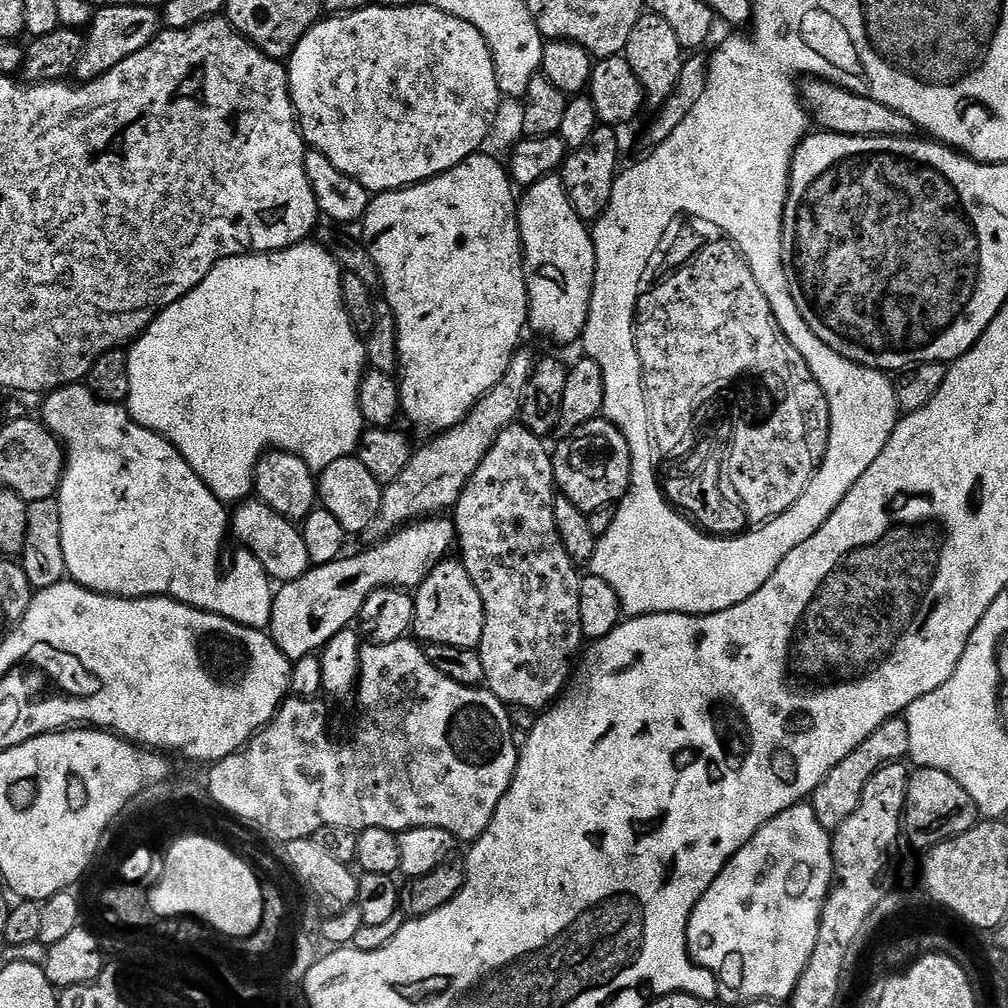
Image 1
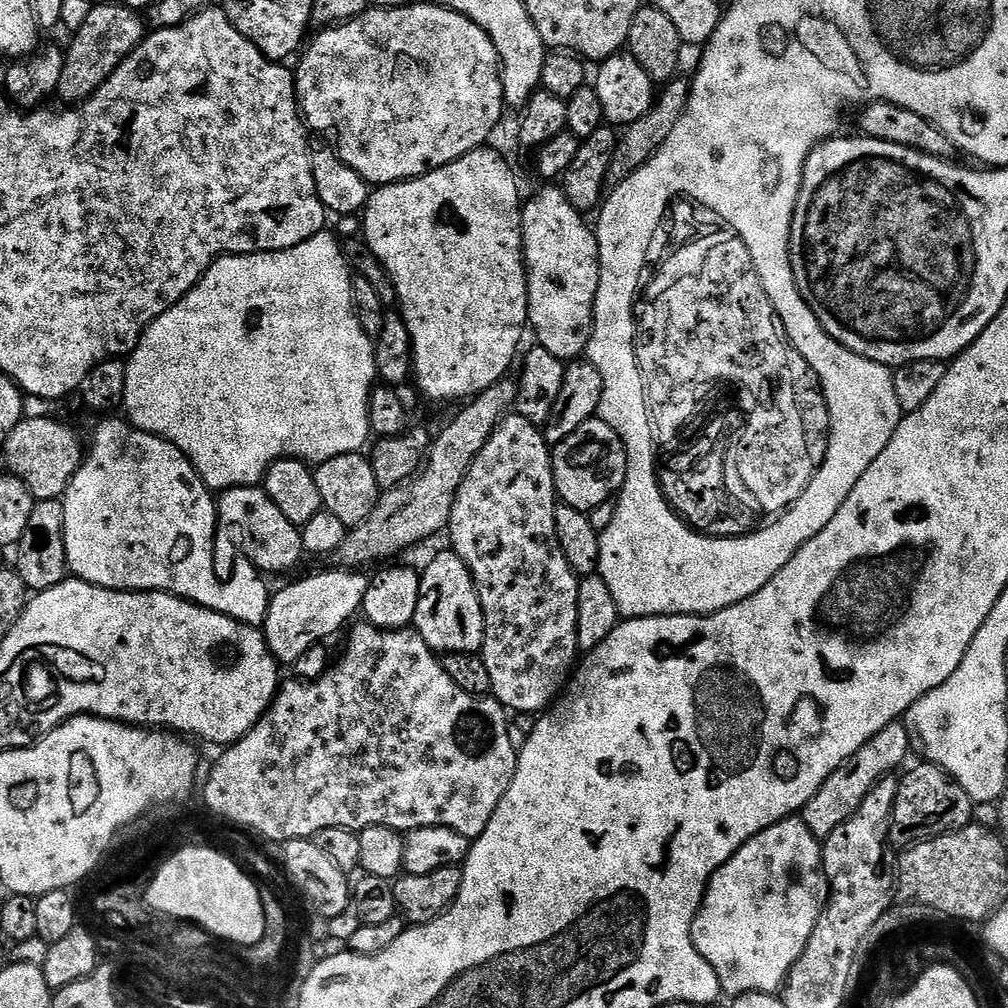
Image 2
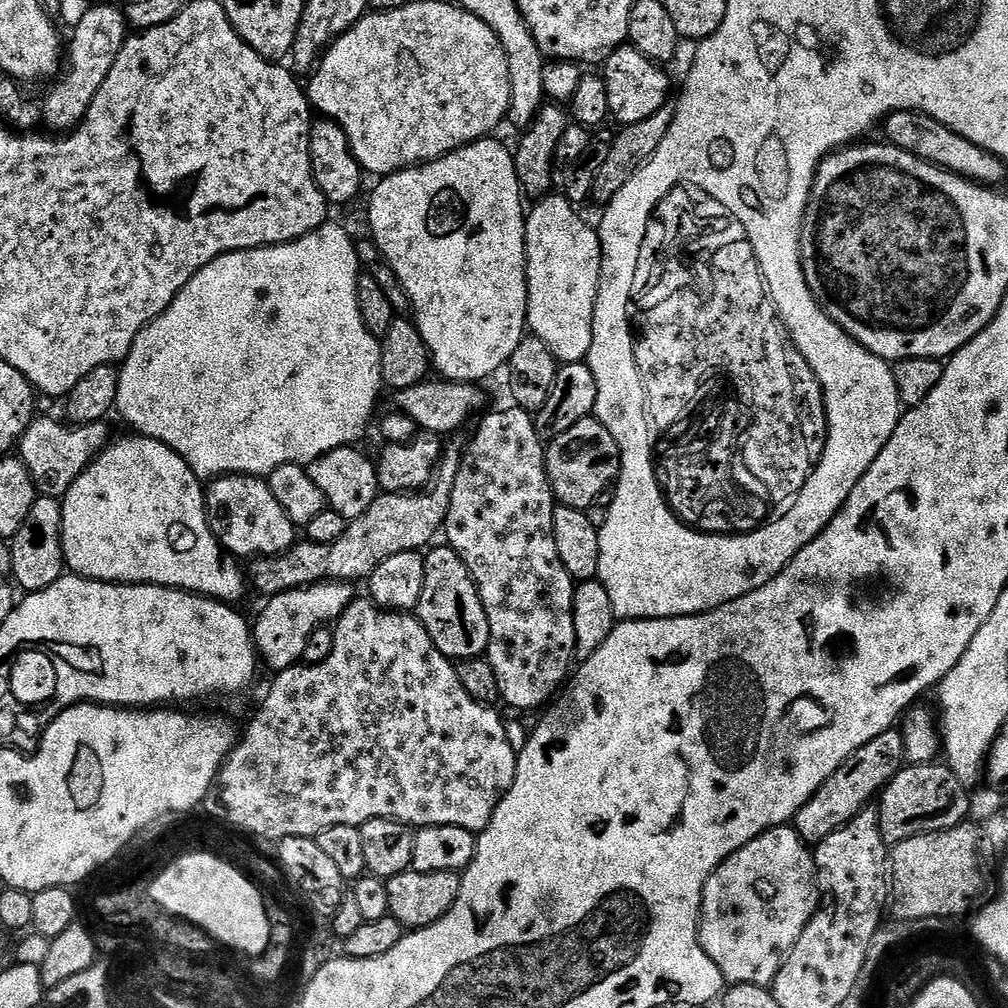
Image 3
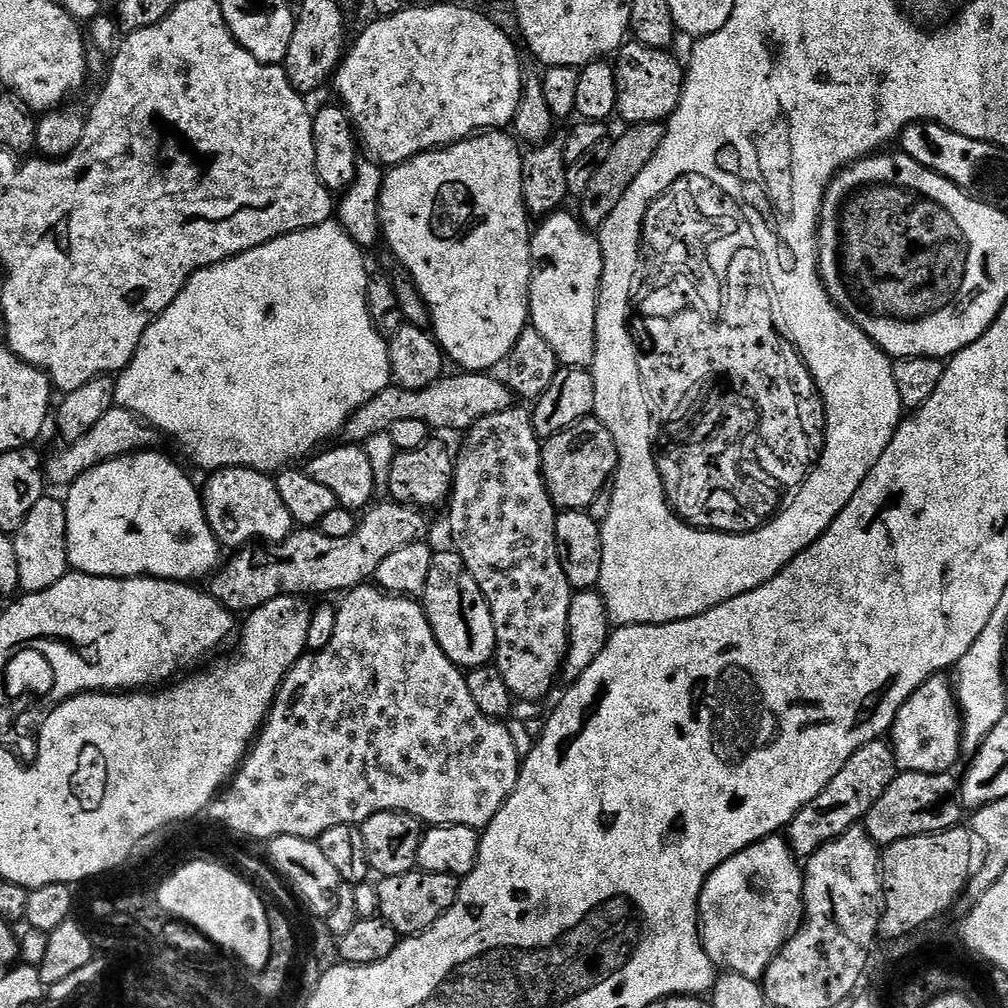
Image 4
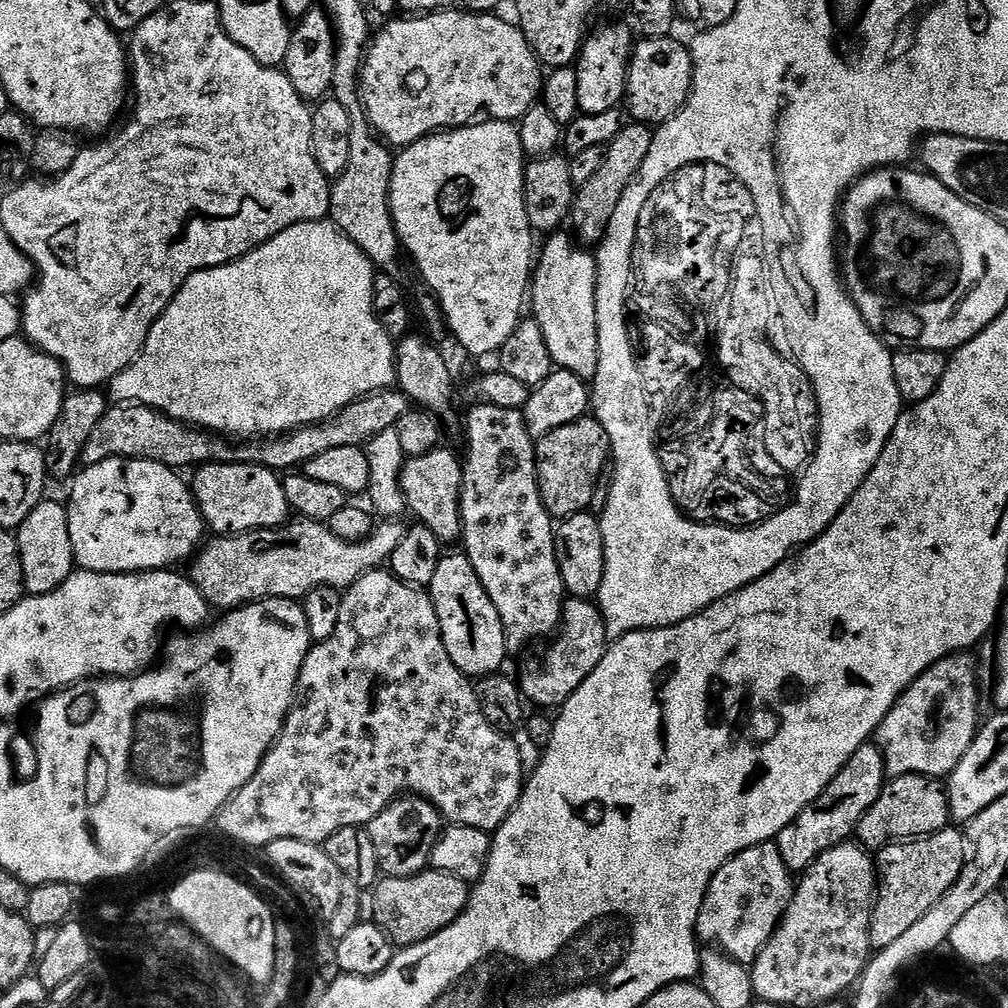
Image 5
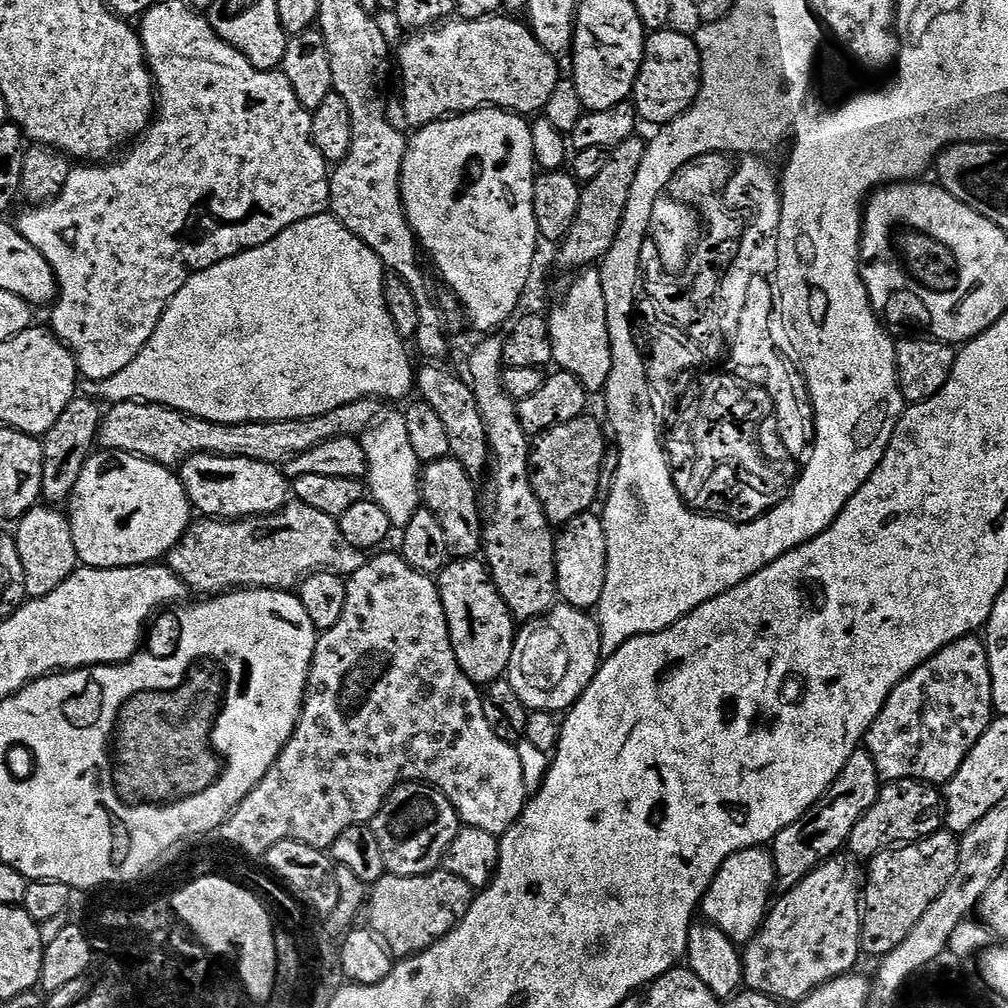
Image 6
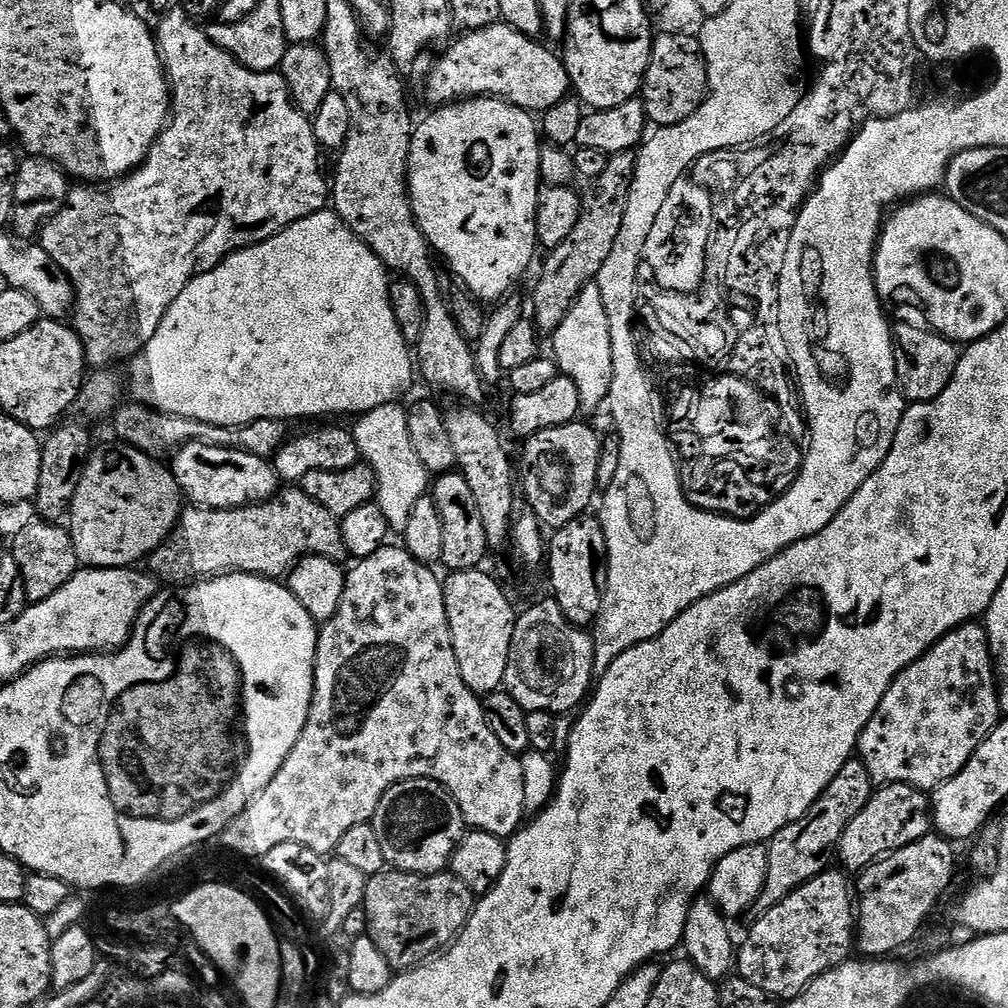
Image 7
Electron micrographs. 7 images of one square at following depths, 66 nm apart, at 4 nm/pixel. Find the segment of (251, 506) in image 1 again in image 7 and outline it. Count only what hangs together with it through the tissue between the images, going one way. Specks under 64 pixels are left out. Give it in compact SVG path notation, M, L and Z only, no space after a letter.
M190 442L179 448L171 457L170 471L183 499L202 508L244 508L248 504L259 504L277 495L282 484L268 460L242 450L202 442Z

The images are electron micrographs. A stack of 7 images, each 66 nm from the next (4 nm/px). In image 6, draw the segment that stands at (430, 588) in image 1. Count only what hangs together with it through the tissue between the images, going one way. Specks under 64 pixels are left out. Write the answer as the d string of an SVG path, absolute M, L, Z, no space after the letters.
M480 558L453 559L439 572L438 587L458 666L477 686L493 684L507 673L518 624L502 594L492 585L488 565Z

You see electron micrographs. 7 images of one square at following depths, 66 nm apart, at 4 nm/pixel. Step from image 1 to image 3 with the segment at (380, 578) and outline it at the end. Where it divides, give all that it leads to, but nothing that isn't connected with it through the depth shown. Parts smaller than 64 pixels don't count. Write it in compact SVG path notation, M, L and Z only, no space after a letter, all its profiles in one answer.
M325 582L312 584L309 588L295 588L271 597L260 612L256 624L254 620L254 639L261 657L268 659L272 670L293 667L306 650L307 640L325 622L339 620L354 599L349 585L344 582Z

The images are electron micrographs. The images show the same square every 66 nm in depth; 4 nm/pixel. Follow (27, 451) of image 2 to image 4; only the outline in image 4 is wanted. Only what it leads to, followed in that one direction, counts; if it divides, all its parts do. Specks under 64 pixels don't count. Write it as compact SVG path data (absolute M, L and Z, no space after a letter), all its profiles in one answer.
M113 406L110 410L106 410L106 414L102 414L102 418L98 418L98 423L88 433L78 438L78 442L64 444L61 452L54 453L49 460L47 457L47 483L70 486L75 480L82 478L82 474L94 470L108 460L117 460L120 456L131 456L133 452L155 449L156 439L158 439L158 433L148 421L136 416L130 410Z

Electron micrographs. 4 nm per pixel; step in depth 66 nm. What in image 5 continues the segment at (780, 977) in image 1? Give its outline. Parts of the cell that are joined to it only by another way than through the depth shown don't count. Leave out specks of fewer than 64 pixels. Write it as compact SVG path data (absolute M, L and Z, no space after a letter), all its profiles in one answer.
M775 843L750 846L726 861L722 870L714 874L696 923L696 935L705 945L715 946L728 956L733 956L740 964L750 966L756 961L756 955L762 950L762 946L770 942L770 938L788 915L793 891L794 874L788 869L786 862L782 862L782 854L776 849Z

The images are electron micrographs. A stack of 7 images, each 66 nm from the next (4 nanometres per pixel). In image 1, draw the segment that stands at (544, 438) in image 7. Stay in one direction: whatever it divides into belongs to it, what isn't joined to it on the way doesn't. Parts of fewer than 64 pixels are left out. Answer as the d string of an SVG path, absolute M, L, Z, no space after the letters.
M603 418L586 422L578 430L567 433L552 452L554 478L559 495L566 497L578 510L590 513L620 503L630 486L632 459L626 438Z

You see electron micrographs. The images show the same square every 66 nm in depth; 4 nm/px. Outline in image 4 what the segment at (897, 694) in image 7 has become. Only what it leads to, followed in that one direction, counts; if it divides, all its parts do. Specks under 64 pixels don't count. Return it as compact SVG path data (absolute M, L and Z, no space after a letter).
M947 675L931 676L906 698L892 723L890 743L900 772L938 774L955 769L962 757L962 717L956 689Z

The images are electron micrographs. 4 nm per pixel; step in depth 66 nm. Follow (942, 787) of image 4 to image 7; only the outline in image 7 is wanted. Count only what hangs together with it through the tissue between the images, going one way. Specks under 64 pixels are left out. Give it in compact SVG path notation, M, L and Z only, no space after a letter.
M881 784L873 791L864 809L850 822L850 826L842 830L838 860L845 864L843 867L849 873L859 874L877 860L929 835L931 814L932 801L925 789L909 784Z

